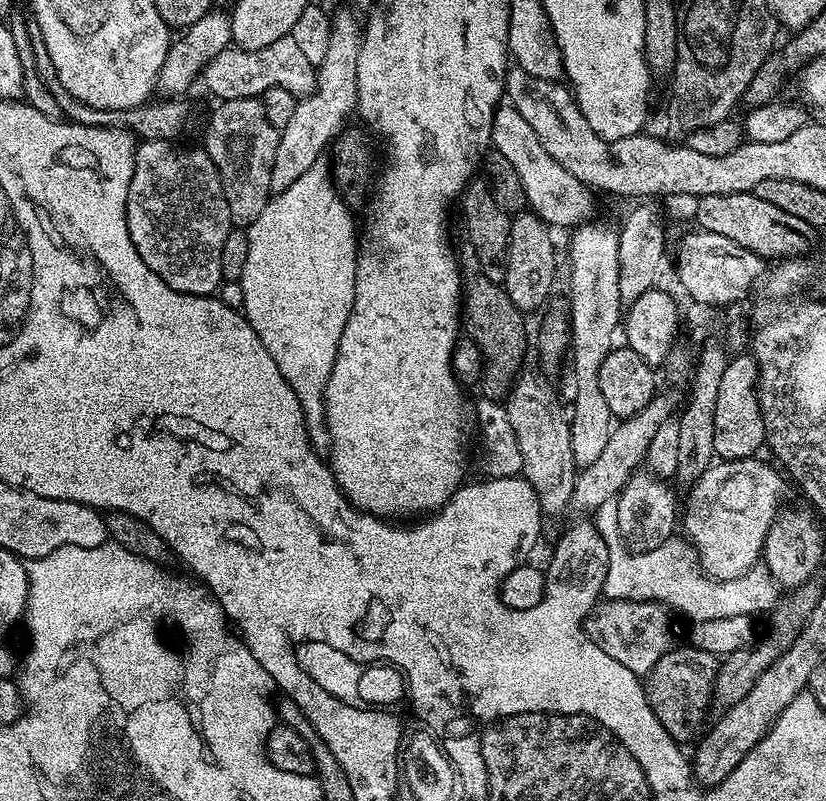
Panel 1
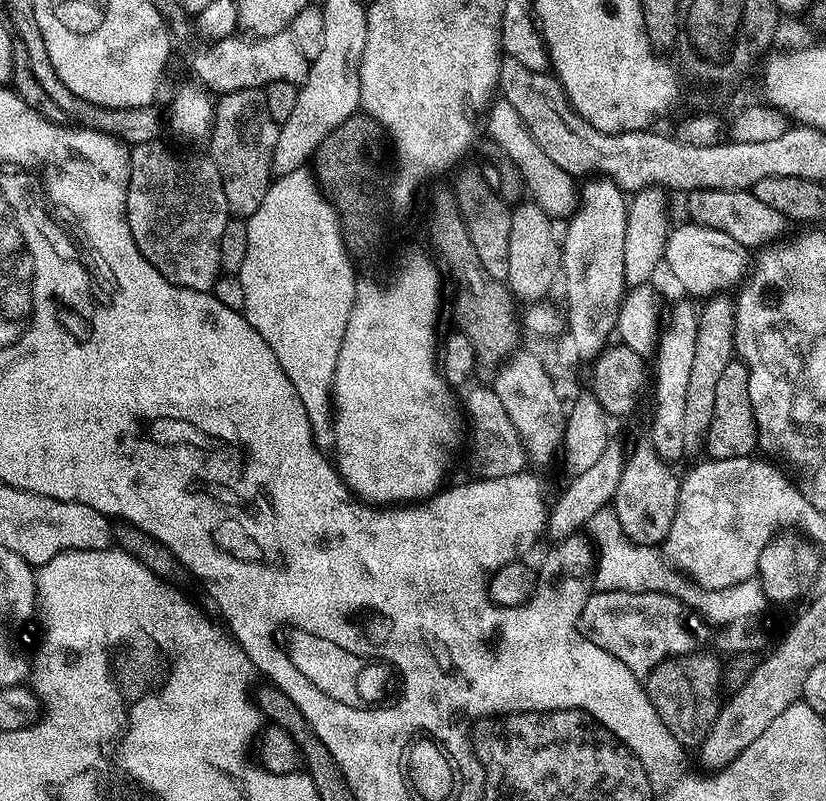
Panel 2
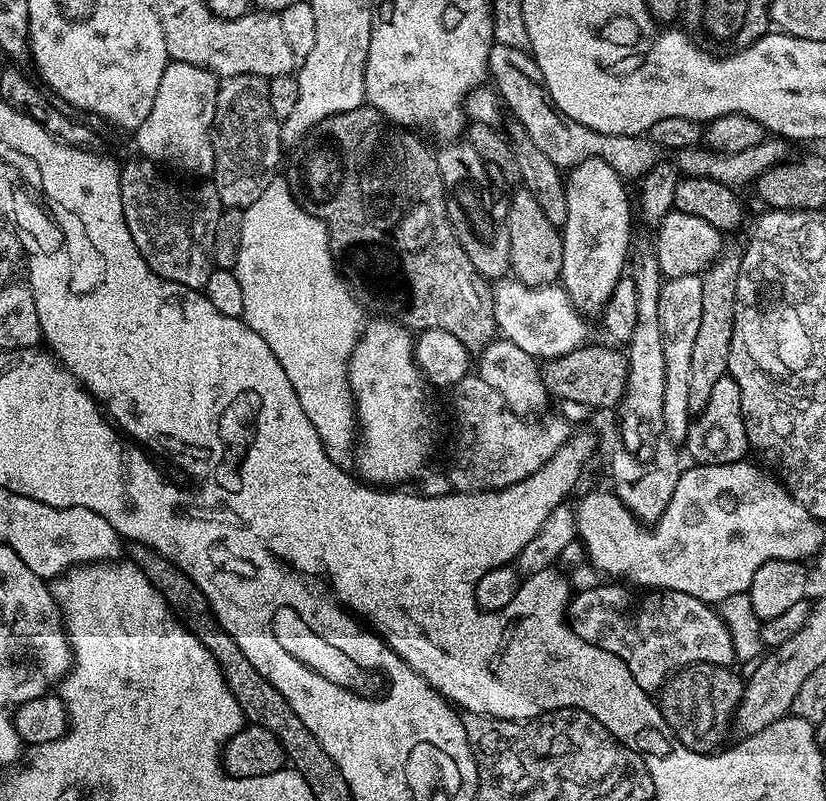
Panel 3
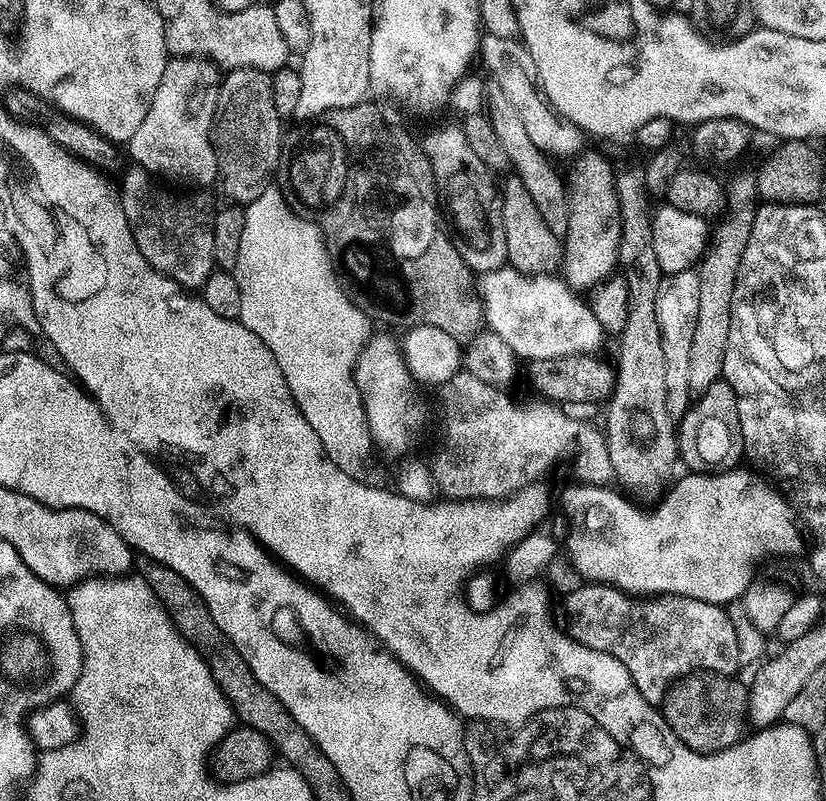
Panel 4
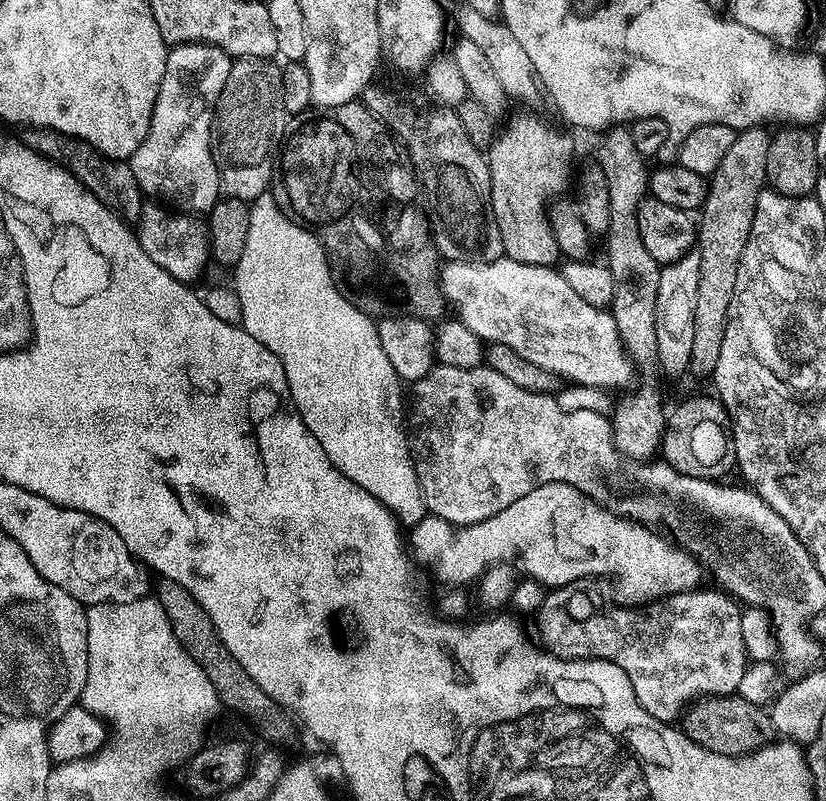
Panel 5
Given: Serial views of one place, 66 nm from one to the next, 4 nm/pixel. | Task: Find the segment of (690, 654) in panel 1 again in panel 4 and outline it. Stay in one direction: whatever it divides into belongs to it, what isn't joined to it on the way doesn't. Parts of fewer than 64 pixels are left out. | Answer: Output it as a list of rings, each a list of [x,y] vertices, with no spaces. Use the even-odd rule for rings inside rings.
[[[693,674],[674,684],[669,689],[662,702],[664,721],[674,730],[682,743],[690,746],[695,752],[721,752],[730,746],[734,746],[740,740],[745,739],[744,723],[749,723],[748,714],[748,689],[749,685],[740,681],[740,678],[730,676],[717,676],[715,674]]]

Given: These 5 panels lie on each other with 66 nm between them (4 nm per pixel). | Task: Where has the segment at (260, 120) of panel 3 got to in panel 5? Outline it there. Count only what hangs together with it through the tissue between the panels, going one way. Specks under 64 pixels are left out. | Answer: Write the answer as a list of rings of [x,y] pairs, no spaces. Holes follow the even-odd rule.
[[[249,56],[233,59],[230,78],[226,78],[226,86],[222,86],[222,94],[216,99],[210,151],[218,166],[220,187],[225,197],[251,202],[269,191],[286,123],[281,65],[276,62],[272,58],[263,60]]]

